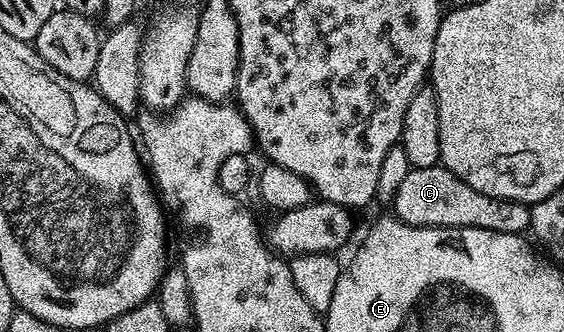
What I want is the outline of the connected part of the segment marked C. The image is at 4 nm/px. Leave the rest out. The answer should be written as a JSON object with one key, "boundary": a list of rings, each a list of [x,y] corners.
{"boundary":[[[440,165],[411,167],[394,194],[391,211],[400,222],[412,227],[478,227],[512,235],[529,231],[529,207],[526,204],[499,197],[487,197],[487,193],[471,189],[471,185],[459,181],[455,173]]]}

